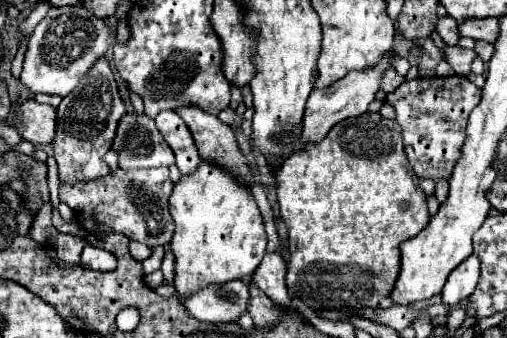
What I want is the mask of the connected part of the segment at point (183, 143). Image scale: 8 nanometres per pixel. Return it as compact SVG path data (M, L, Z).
M161 111L155 123L165 141L169 143L169 147L173 149L181 175L191 175L199 167L201 157L197 153L193 135L185 125L185 121L175 111Z

